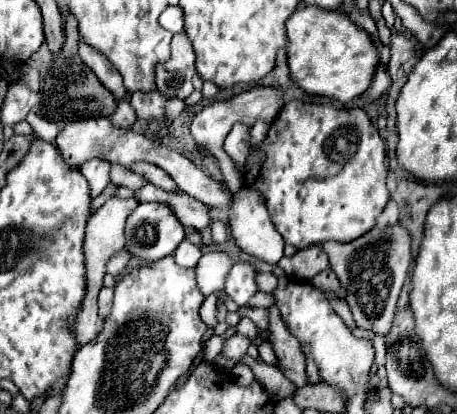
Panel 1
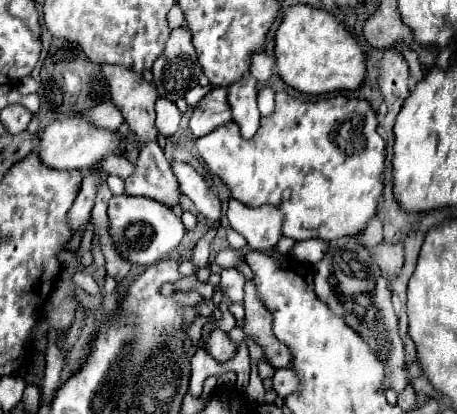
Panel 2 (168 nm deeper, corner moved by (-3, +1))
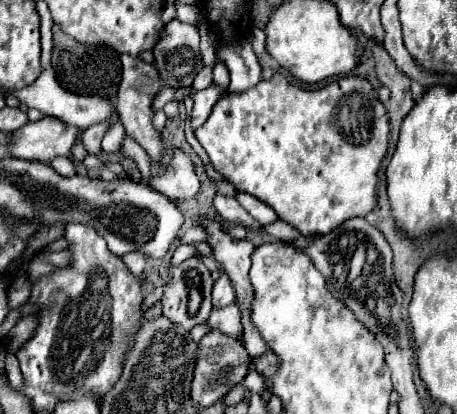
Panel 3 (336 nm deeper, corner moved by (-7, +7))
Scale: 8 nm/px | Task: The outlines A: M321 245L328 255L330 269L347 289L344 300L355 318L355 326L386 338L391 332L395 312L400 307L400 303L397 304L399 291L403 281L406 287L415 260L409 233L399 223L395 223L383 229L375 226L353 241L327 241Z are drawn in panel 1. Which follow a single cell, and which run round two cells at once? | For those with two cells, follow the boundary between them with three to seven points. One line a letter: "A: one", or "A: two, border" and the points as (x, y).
A: one

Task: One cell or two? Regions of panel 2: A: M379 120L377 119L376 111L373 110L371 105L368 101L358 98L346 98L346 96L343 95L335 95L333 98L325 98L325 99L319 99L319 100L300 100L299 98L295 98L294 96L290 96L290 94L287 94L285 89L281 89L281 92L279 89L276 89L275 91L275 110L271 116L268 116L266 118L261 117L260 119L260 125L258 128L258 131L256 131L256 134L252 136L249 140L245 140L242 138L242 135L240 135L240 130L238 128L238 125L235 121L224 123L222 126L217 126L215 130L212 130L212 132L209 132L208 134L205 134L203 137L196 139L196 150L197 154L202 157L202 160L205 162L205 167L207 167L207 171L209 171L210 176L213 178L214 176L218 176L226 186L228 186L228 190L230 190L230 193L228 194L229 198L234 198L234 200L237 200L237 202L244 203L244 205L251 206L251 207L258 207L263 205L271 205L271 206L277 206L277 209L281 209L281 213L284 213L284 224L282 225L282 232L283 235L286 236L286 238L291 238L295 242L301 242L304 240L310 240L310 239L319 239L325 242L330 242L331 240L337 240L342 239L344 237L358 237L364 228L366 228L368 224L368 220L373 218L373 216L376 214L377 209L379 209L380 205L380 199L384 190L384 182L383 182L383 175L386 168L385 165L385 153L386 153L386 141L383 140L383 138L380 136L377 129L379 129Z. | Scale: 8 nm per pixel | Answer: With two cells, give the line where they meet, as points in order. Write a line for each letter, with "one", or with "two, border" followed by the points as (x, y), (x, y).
A: one

